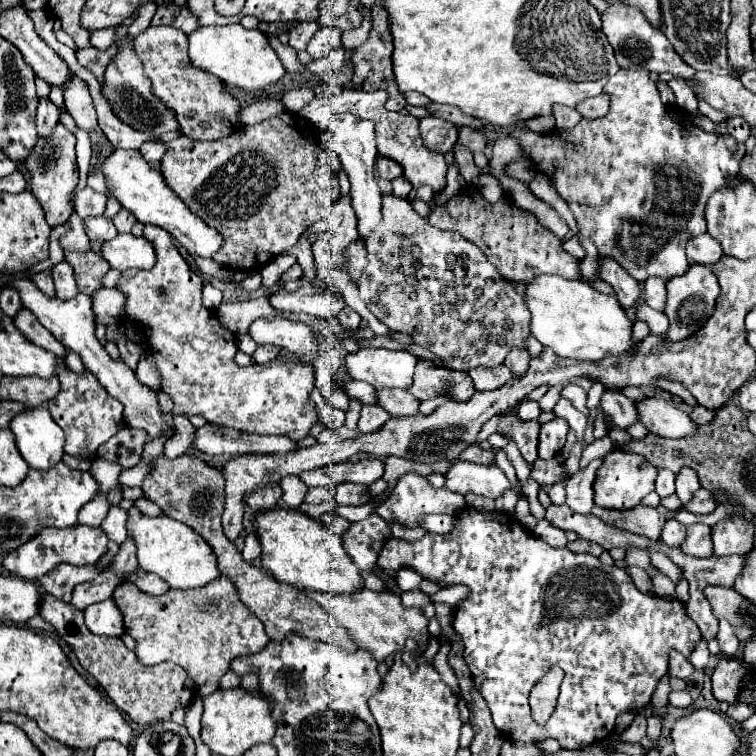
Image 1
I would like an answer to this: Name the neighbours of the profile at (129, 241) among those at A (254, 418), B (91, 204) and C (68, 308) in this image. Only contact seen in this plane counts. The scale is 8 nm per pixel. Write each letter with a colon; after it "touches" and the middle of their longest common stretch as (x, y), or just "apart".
A: touches (154, 253)
B: apart
C: apart

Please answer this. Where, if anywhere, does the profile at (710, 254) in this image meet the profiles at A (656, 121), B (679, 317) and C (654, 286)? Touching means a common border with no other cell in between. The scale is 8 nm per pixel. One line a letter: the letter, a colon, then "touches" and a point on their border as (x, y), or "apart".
A: touches (686, 245)
B: touches (701, 264)
C: apart

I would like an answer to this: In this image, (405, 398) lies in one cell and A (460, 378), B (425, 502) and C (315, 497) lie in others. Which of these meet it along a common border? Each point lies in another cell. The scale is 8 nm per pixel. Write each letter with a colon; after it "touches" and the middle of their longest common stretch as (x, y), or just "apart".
A: touches (415, 395)
B: apart
C: apart

